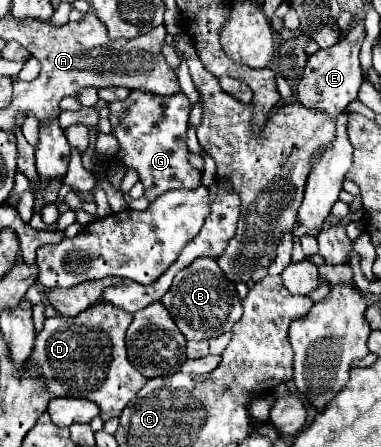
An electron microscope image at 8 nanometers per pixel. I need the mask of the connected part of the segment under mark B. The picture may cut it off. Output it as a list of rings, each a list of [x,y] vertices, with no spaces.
[[[198,257],[188,267],[178,271],[172,287],[160,299],[160,303],[168,309],[172,321],[184,333],[184,337],[192,341],[220,337],[222,333],[228,333],[232,325],[242,317],[242,305],[236,287],[226,279],[216,259],[212,257]]]

